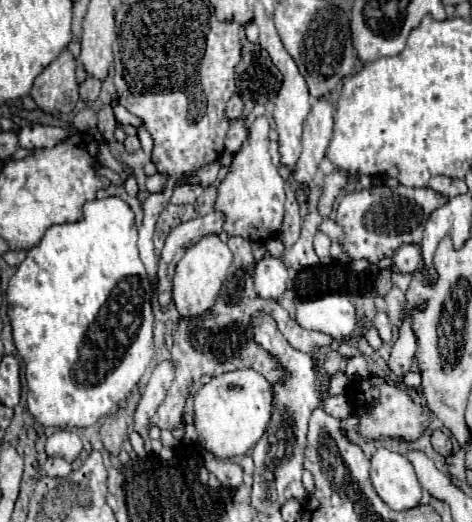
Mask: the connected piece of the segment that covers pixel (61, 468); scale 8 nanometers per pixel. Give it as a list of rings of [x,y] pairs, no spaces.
[[[48,458],[46,460],[46,464],[44,464],[44,472],[48,474],[48,476],[60,476],[60,478],[64,478],[64,476],[68,476],[70,472],[72,472],[72,466],[64,460],[64,458]]]

